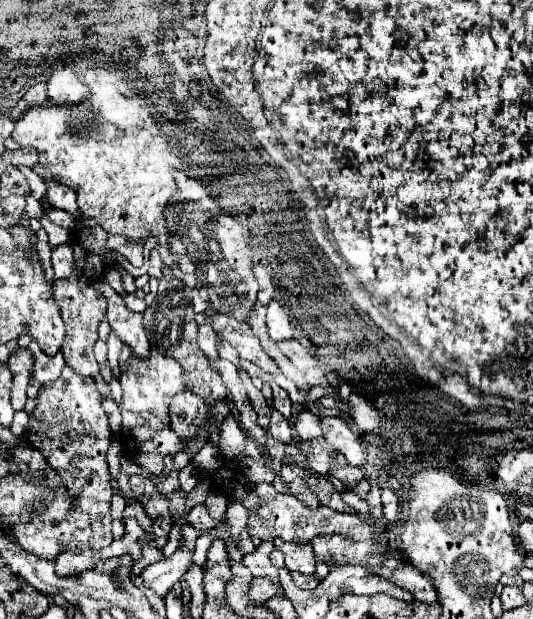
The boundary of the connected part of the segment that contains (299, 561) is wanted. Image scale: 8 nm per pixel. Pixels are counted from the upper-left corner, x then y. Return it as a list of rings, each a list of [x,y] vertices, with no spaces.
[[[275,539],[275,545],[285,555],[285,567],[291,571],[299,571],[303,575],[315,573],[315,559],[313,549],[309,543],[287,543],[281,539]]]

